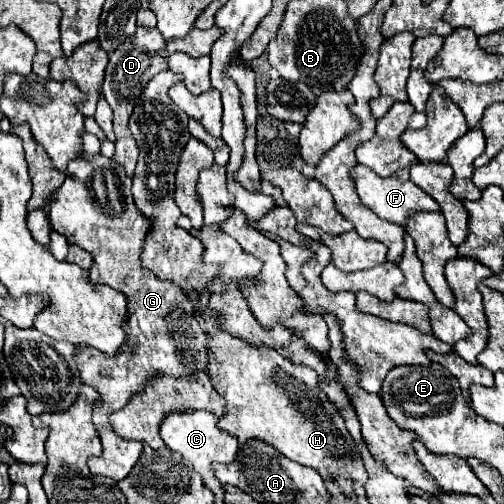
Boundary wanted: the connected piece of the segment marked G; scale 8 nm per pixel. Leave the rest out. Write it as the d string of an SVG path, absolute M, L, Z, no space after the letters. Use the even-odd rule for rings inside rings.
M96 155L92 159L92 163L88 163L84 157L78 157L76 161L68 163L66 169L66 181L54 191L54 199L50 203L50 223L52 229L56 229L60 235L66 237L68 243L80 245L82 249L86 249L92 259L94 265L90 269L90 281L92 283L104 283L110 285L116 291L124 291L124 295L128 297L128 311L130 311L130 319L128 319L128 347L130 353L120 353L114 359L110 359L108 355L100 353L98 349L92 349L88 345L80 345L78 347L78 365L80 365L80 375L84 375L84 383L86 385L94 385L100 395L102 395L102 405L94 405L94 427L102 439L102 455L88 459L88 467L94 475L102 475L102 477L110 477L114 481L124 479L132 467L136 465L136 461L142 455L143 446L136 441L124 441L122 437L116 437L112 425L110 425L110 415L114 411L120 411L134 395L142 393L148 383L158 377L158 375L168 375L168 377L190 377L196 375L198 371L208 371L208 347L206 347L206 333L202 331L198 319L196 319L196 307L192 303L192 299L188 299L188 295L184 293L184 289L180 289L176 283L172 281L162 281L156 275L152 275L148 269L142 267L140 263L140 255L142 255L142 245L144 245L144 237L150 229L150 219L134 205L132 193L132 179L126 175L124 167L102 157ZM100 171L104 183L108 185L108 193L100 195L94 191L94 173Z

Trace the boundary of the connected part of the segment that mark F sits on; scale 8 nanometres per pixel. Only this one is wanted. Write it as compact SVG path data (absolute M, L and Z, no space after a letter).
M356 165L350 171L350 175L356 181L356 191L358 191L362 203L368 205L378 217L384 217L384 219L388 219L388 221L392 221L396 225L406 227L410 215L414 215L418 211L440 211L440 205L432 197L428 197L428 193L424 193L418 185L412 183L408 169L400 169L392 177L382 179L372 169L368 169L364 165Z

